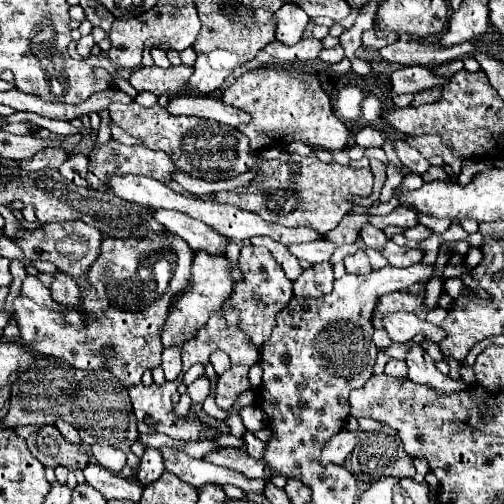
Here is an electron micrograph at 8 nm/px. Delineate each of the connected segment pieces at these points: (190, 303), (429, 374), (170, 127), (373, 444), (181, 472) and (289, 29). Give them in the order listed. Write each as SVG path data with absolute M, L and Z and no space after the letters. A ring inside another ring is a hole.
M204 250L196 252L192 262L190 292L184 292L180 300L174 302L174 308L170 310L170 320L166 320L166 330L162 330L164 348L170 348L170 346L182 348L182 344L190 340L208 322L210 312L222 308L222 304L232 294L232 288L234 288L234 278L232 278L230 260L226 256L212 256Z
M408 342L410 344L410 354L406 358L406 364L408 364L408 378L416 384L424 384L426 388L438 392L438 394L444 394L444 396L450 396L454 392L462 392L468 388L468 384L458 378L458 380L452 380L448 376L444 376L434 360L414 342Z
M138 102L132 104L110 104L110 118L130 136L142 140L148 148L158 148L166 152L178 172L186 172L192 178L202 180L230 180L236 178L240 172L248 172L258 162L256 152L250 148L248 138L232 126L218 124L216 120L194 118L194 116L172 116L160 104L152 108L144 108Z
M382 424L378 430L374 432L362 432L358 434L358 444L350 456L350 466L352 466L352 474L360 480L360 482L376 482L384 476L396 476L396 478L412 478L416 474L414 464L412 464L412 456L404 450L404 444L398 436L398 432L394 428L390 428L388 424Z
M164 446L160 452L162 452L164 468L194 488L200 488L204 484L232 484L244 492L262 492L264 488L264 480L260 478L252 480L230 468L222 468L206 460L196 460L180 448Z
M286 2L274 14L274 20L276 20L276 40L286 46L296 44L302 38L306 26L310 22L308 14L298 4L292 4L292 2Z

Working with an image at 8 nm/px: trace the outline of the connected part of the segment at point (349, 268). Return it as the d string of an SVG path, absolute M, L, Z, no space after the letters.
M358 250L356 254L350 254L344 258L344 266L348 274L366 274L370 272L370 264L368 264L368 256L364 250Z

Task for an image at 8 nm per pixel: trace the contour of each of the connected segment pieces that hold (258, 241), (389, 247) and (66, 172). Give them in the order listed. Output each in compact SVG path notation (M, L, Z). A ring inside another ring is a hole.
M256 236L254 240L250 240L250 244L254 244L254 246L266 246L266 248L272 252L274 260L276 260L276 262L282 266L282 270L286 272L288 280L296 282L298 276L302 274L302 268L300 268L300 264L298 264L298 258L292 256L284 244L278 244L278 242L274 242L274 240L266 238L266 236Z
M388 240L386 246L382 246L378 252L388 260L390 266L410 266L410 264L416 264L418 260L422 260L420 250L414 250L408 246L400 248L392 240Z
M68 156L68 160L60 168L60 174L70 182L74 182L76 186L88 188L90 184L86 182L86 166L88 166L86 156Z

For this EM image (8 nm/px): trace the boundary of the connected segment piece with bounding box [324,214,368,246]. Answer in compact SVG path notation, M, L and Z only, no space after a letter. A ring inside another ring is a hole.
M360 214L360 216L346 216L338 228L330 230L324 240L336 244L336 246L344 246L344 244L354 244L358 240L358 228L366 222L368 214Z

